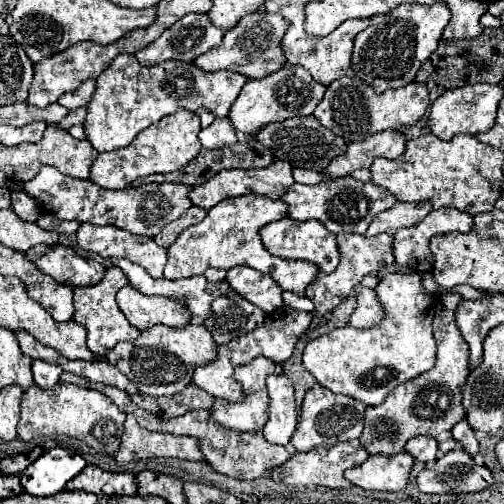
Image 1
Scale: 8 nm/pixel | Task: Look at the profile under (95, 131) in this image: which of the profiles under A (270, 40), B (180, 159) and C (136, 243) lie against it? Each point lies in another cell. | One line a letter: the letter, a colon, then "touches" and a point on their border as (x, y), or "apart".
A: touches (220, 69)
B: touches (148, 127)
C: apart

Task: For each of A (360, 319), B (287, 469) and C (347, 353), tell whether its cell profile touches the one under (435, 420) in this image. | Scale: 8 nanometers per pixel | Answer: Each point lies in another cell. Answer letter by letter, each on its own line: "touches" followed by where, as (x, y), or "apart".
A: apart
B: touches (363, 447)
C: touches (422, 373)

